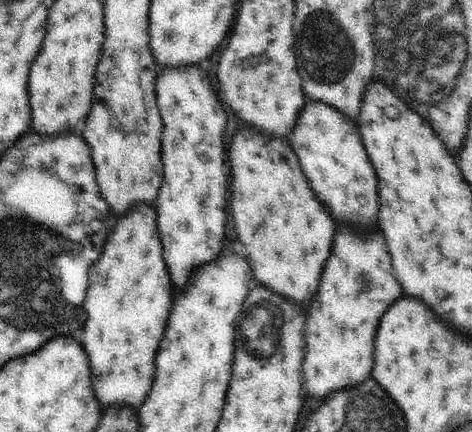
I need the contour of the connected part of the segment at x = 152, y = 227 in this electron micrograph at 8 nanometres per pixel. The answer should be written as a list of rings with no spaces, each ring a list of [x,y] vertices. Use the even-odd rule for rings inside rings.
[[[133,205],[123,217],[119,217],[115,229],[107,235],[101,257],[91,265],[91,273],[89,273],[91,287],[87,289],[87,297],[85,297],[87,323],[81,341],[89,355],[93,389],[105,407],[113,403],[119,405],[125,403],[139,409],[151,389],[151,381],[155,373],[155,353],[163,337],[163,329],[167,325],[171,299],[173,299],[171,275],[167,271],[161,253],[163,247],[157,229],[155,209],[151,205]]]

